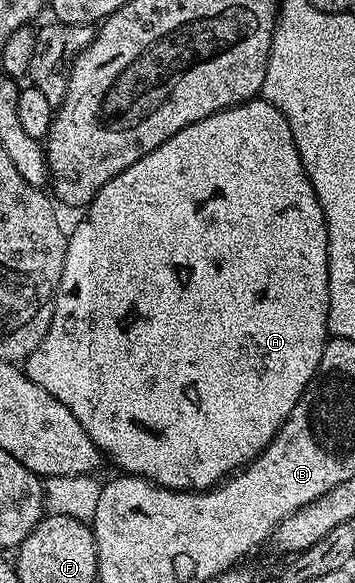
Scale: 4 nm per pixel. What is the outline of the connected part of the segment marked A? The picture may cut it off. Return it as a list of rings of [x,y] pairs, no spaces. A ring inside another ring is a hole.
[[[261,97],[249,99],[247,103],[229,107],[220,113],[212,113],[212,117],[204,117],[204,121],[196,121],[192,125],[180,129],[180,133],[176,133],[176,137],[168,137],[168,141],[164,141],[164,145],[160,145],[156,149],[152,149],[152,153],[140,157],[140,161],[136,161],[136,165],[128,165],[128,169],[124,169],[119,175],[112,177],[112,181],[108,181],[108,185],[99,189],[94,200],[85,208],[84,214],[86,216],[75,225],[74,232],[72,230],[69,232],[66,241],[64,269],[58,291],[54,294],[54,316],[48,325],[48,333],[44,337],[44,341],[40,341],[37,349],[24,360],[26,375],[32,381],[36,381],[36,385],[40,385],[40,389],[48,389],[48,393],[52,393],[52,397],[56,397],[56,401],[60,401],[60,405],[68,405],[72,417],[76,417],[76,421],[80,421],[84,433],[88,433],[88,437],[92,437],[98,450],[109,462],[111,459],[118,466],[119,472],[138,475],[142,479],[148,480],[149,483],[155,483],[157,487],[167,487],[173,491],[209,491],[210,488],[219,486],[223,479],[253,461],[274,440],[276,433],[285,425],[286,418],[292,413],[292,409],[296,409],[300,397],[306,391],[306,386],[318,374],[320,357],[328,342],[328,309],[330,308],[328,229],[326,228],[326,218],[320,209],[320,201],[316,197],[314,187],[308,181],[306,170],[300,161],[300,153],[294,144],[292,129],[288,129],[288,121],[284,117],[284,113],[280,113],[280,109],[276,109],[267,99]]]

